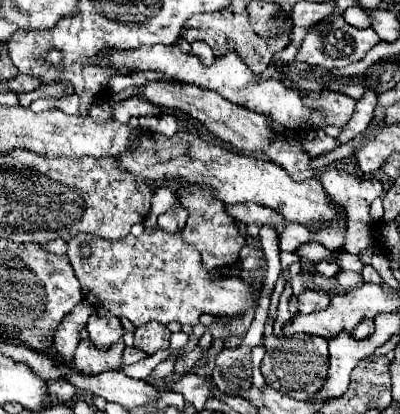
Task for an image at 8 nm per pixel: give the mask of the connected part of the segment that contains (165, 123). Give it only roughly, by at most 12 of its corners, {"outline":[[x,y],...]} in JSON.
{"outline":[[170,113],[160,115],[156,132],[172,137],[178,121]]}

